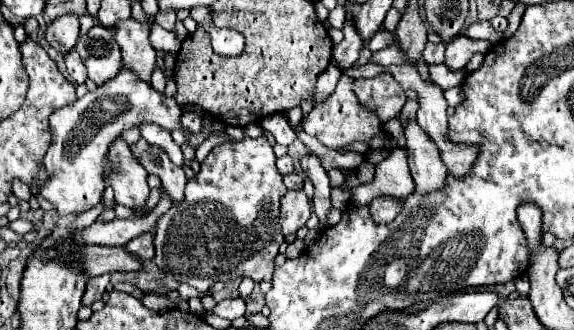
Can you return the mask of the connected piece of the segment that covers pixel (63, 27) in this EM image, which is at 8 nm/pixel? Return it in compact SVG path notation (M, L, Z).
M59 16L53 20L53 24L47 26L45 38L55 50L67 54L79 38L79 16Z

